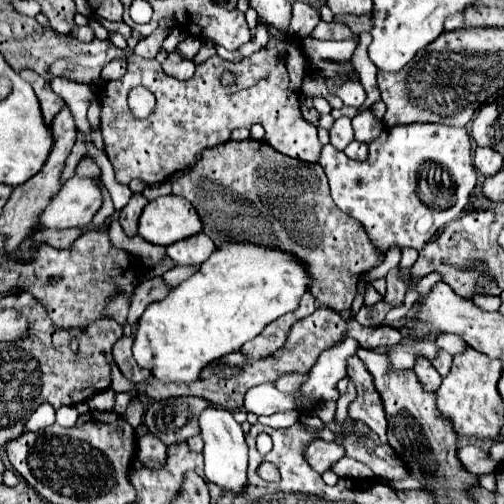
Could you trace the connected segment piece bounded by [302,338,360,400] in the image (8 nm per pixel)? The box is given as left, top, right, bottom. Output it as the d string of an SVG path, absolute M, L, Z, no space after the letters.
M344 338L332 348L324 350L318 362L312 366L308 382L302 386L304 396L318 400L338 400L336 384L346 376L348 356L354 356L358 348L360 348L358 340Z

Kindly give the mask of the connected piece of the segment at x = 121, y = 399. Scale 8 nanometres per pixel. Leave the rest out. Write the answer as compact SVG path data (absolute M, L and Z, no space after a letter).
M133 388L132 390L130 390L130 392L116 394L114 410L118 414L123 415L131 399L137 394L138 392L136 388Z

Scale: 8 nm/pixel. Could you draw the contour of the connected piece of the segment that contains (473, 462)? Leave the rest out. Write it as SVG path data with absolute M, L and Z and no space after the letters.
M462 446L458 450L458 460L462 462L464 470L470 474L484 474L484 472L496 472L498 464L494 464L488 454L476 446Z

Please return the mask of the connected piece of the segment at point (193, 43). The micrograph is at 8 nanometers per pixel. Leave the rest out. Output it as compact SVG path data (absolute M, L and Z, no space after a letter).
M186 36L178 46L176 46L176 50L178 50L178 54L184 58L184 60L190 60L190 58L194 58L196 54L198 54L198 50L200 50L200 40L194 40L194 36Z

